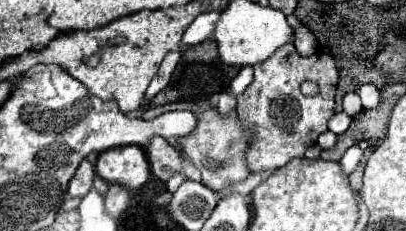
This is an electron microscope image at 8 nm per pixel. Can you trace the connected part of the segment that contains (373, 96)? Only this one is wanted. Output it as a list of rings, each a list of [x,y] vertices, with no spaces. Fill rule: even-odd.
[[[362,85],[362,87],[358,89],[358,95],[360,95],[360,99],[362,99],[362,107],[364,107],[364,109],[374,109],[374,105],[378,105],[378,103],[382,101],[382,93],[380,93],[380,89],[374,87],[374,85]]]

